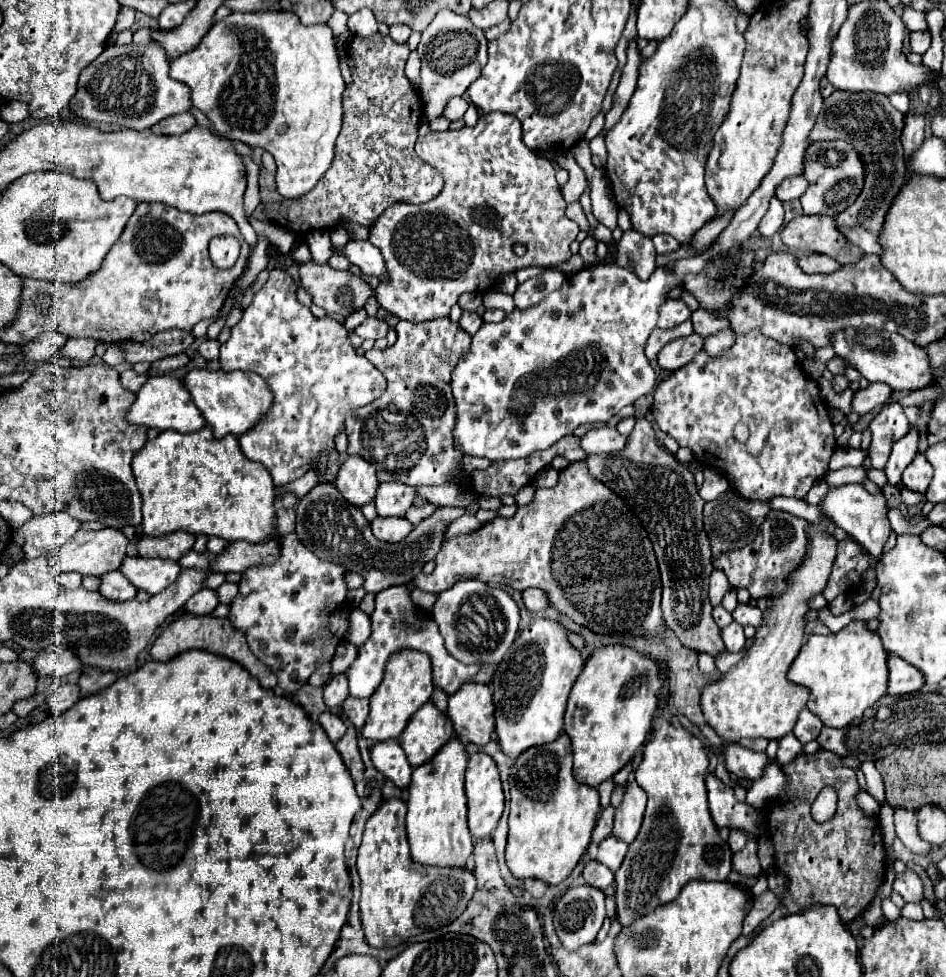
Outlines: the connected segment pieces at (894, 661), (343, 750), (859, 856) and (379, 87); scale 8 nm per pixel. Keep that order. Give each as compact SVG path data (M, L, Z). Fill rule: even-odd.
M893 655L889 657L889 689L891 695L905 695L919 691L925 685L923 673L919 673L917 667L909 665L907 661L901 661L901 657Z
M349 725L345 737L335 745L341 759L345 761L345 765L351 769L351 775L353 775L353 781L361 781L363 775L365 775L365 765L361 761L361 753L359 753L359 747L357 747L357 731Z
M825 749L813 755L803 753L783 767L783 771L789 777L789 785L787 791L777 797L767 819L775 847L775 865L791 881L791 893L783 905L789 913L801 913L817 905L835 905L839 917L849 923L861 915L853 913L853 909L869 897L869 889L877 895L877 889L883 883L885 849L879 821L857 807L855 793L859 783L855 771L841 765L835 753ZM823 787L837 789L839 807L829 821L817 823L811 817L811 805ZM861 893L865 893L865 897L861 897Z
M375 33L371 37L353 35L351 43L345 47L345 59L351 69L353 81L343 91L343 127L335 141L335 159L321 177L321 181L305 195L297 199L285 199L277 193L273 185L273 157L263 153L259 165L259 195L261 205L269 223L289 229L293 235L307 235L309 231L331 231L341 223L357 223L361 227L373 227L373 221L385 211L385 207L393 205L393 201L411 201L425 203L441 191L441 175L433 171L433 167L417 161L413 153L413 145L417 141L417 129L423 117L423 103L419 99L417 89L405 75L405 63L409 57L407 43L395 43L389 35Z

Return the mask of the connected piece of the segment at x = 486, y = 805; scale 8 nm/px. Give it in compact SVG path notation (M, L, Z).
M471 753L469 755L469 763L467 763L467 773L465 773L465 793L467 793L467 819L469 819L469 831L473 835L473 839L483 839L489 837L495 827L497 821L501 819L503 813L503 787L501 787L501 779L499 779L499 767L493 761L491 755L487 753Z

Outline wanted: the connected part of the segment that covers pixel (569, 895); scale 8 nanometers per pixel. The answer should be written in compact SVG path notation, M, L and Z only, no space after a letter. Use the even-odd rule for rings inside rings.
M591 885L567 889L567 893L557 901L557 905L553 909L555 931L557 931L563 947L569 951L577 951L583 945L593 943L603 925L603 919L605 919L605 893Z

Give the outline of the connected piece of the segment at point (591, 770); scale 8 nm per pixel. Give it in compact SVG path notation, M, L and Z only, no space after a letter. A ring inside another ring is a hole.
M619 643L597 647L587 659L571 689L563 727L573 743L575 777L581 783L597 787L643 747L661 705L657 691L663 687L663 673L659 661Z

